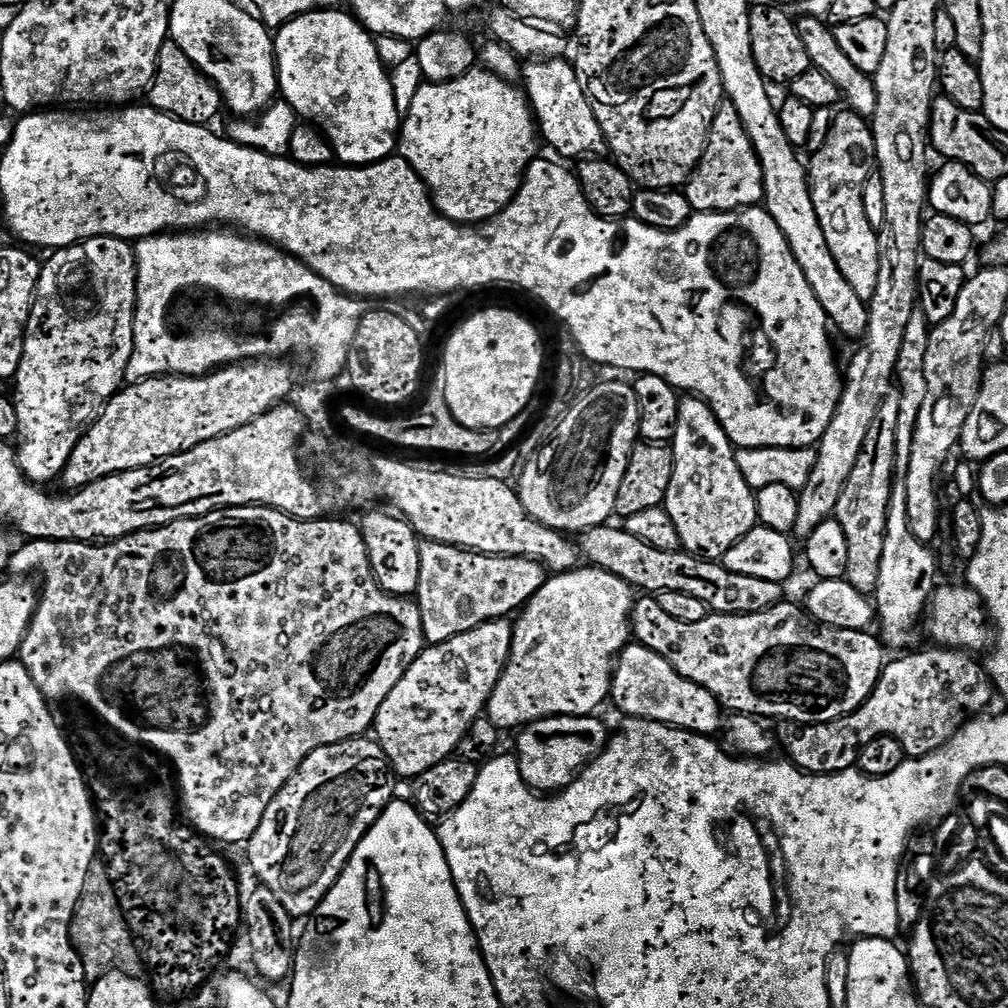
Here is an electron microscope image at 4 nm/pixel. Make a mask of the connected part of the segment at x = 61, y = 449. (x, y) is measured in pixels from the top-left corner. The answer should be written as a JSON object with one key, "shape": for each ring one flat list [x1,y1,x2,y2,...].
{"shape":[[95,236,69,248,55,249,49,256,52,257,43,261,40,270,36,301,32,304,28,332,24,335,22,362,14,377,14,403,18,414,16,430,20,440,16,456,20,459,22,470,30,478,41,478,51,472,63,473,74,446,80,441,81,429,89,423,93,413,103,409,125,383,134,350,135,247,129,241,113,236]]}

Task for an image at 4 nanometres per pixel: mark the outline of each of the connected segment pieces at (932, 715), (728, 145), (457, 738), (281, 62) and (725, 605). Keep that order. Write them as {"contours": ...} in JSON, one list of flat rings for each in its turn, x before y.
{"contours":[[[931,647,925,652,912,650,897,655,897,660,889,659,870,698,850,714,834,722,779,723,776,736,788,752,789,761,812,775,846,772,856,768,860,748,879,736,898,738,909,757,925,756,941,748,969,720,991,709,988,707,996,688,985,665,981,661,979,664,973,653,961,649]],[[730,103,721,104,716,112,700,165,692,171,686,185,686,195,693,213,736,212,739,208,751,208,763,201,764,171,760,159,746,134,738,110,734,110]],[[511,619,491,620,466,634,458,634,441,644,425,647,420,657,402,674,402,682,390,690,376,715,374,736,382,746,392,771,400,778,421,776,430,766,449,759,459,749,462,738,475,720,485,715,488,699,502,674,512,649]],[[324,11,307,12,279,25,274,36,279,95,301,121,319,128,327,136,335,159,341,165,363,166,387,160,397,151,402,123,402,115,395,105,389,69,378,58,374,36,354,15,347,11]],[[599,524,579,533,580,555,589,565,622,578,641,593,690,594,694,598,702,598,709,610,722,616,761,612,785,599,784,584,769,582,767,578,752,578,750,574,736,574,734,570,726,570,723,563,705,560,703,556,694,556,691,552,654,550,654,546,646,546,642,538,634,538,634,534,630,534,623,526,616,525,615,528,614,524]]]}

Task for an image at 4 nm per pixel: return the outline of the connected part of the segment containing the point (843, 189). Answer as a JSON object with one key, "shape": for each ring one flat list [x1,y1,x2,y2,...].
{"shape":[[851,110,837,111,832,118,830,134,822,146,811,157,808,168,808,182,812,186,814,210,818,210,818,222,822,222,822,234,826,234,826,246,842,270,842,278,866,302,872,299,878,287,878,246,880,238,877,229,866,222,866,206,862,206,862,190,866,178,876,168,876,147,871,123,865,117]]}

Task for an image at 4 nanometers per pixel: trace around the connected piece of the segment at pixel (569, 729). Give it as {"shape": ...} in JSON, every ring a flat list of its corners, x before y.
{"shape":[[599,715,591,716,548,716,544,720,535,720,533,724,526,724,519,729,516,740,515,755,520,762,522,778,537,794,555,794,562,791,570,782,576,779,579,772,588,767,588,761,600,755,600,751,608,744,610,731,599,720]]}

